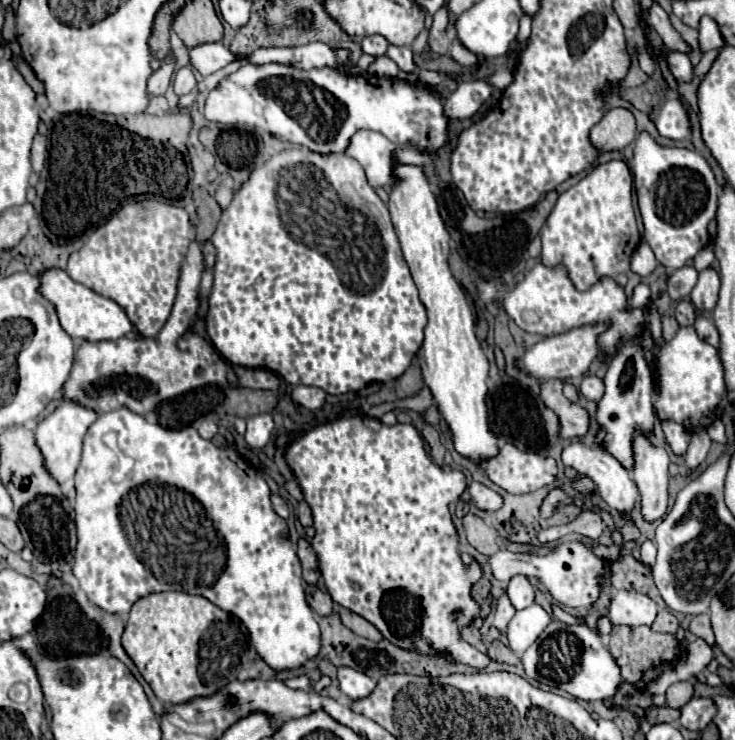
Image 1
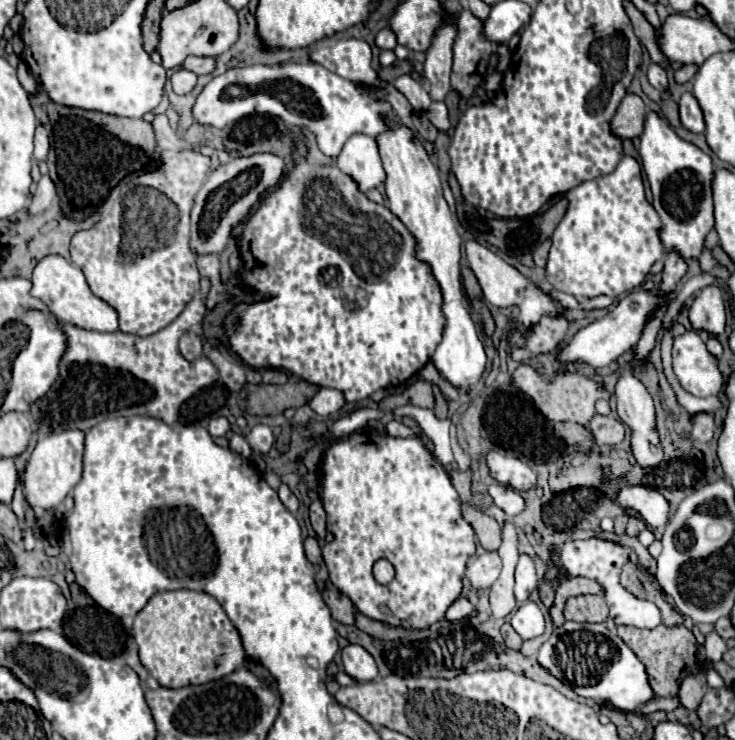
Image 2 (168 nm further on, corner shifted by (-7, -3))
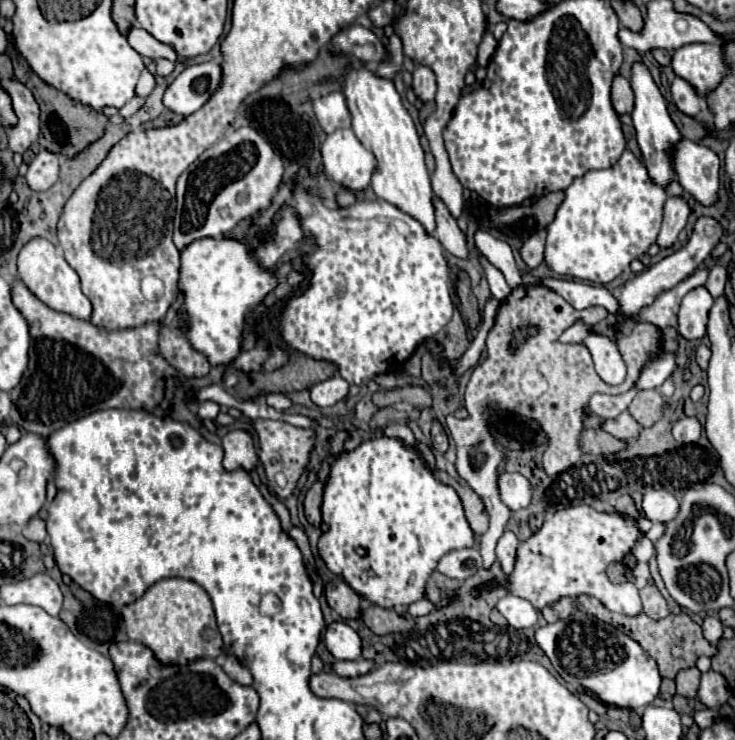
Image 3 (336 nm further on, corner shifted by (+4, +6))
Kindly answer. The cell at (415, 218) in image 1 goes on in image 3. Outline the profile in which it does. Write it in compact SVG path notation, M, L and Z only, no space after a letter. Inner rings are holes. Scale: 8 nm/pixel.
M367 67L351 69L345 75L345 87L343 93L349 101L349 111L353 117L353 131L357 139L363 143L365 149L369 149L375 159L377 167L371 177L371 187L375 195L403 213L417 219L427 235L435 233L435 193L431 187L431 179L425 167L425 153L419 143L419 135L415 129L415 123L407 109L401 103L399 93L395 91L393 81L377 77Z

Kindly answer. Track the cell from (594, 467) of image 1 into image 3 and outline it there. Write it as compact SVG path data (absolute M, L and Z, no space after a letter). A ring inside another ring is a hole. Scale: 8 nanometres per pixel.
M651 489L643 495L643 513L651 519L651 521L671 521L677 515L677 505L679 501L663 491L663 489Z

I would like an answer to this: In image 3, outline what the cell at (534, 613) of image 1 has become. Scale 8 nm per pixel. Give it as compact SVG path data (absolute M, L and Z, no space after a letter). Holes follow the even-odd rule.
M505 595L503 599L499 599L497 609L509 621L509 625L513 629L533 627L537 623L537 611L535 611L535 607L529 601L517 597L517 595Z

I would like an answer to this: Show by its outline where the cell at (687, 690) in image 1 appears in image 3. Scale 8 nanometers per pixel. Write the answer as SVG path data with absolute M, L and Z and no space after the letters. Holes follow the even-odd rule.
M689 667L689 669L681 669L675 677L677 683L677 693L683 697L693 699L697 695L697 687L699 687L699 669L697 667Z

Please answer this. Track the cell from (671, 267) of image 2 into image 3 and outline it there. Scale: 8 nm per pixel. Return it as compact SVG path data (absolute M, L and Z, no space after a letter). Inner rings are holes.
M669 197L667 203L665 203L665 217L663 217L661 233L657 237L657 245L661 249L669 249L669 247L675 245L677 235L687 225L687 217L689 217L687 203L679 197Z

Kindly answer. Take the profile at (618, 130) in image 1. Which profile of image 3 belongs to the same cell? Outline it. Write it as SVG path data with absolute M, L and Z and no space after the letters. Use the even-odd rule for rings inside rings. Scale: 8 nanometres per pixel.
M621 75L613 79L611 101L613 101L613 109L617 115L627 115L633 111L633 91L631 91L629 81Z

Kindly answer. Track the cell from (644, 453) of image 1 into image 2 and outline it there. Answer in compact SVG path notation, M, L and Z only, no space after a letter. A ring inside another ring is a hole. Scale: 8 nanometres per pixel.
M622 374L616 380L614 396L618 400L618 416L620 416L620 420L632 428L632 454L636 456L640 466L644 466L644 468L656 466L662 460L662 448L660 448L660 442L658 442L658 434L654 430L656 416L654 416L652 396L648 394L646 386L636 376Z

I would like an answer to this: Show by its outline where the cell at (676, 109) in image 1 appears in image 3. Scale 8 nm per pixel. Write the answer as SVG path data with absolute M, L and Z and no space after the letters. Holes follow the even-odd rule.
M675 77L675 81L671 83L671 95L673 95L673 103L677 105L679 111L683 111L689 117L695 117L701 109L701 97L695 93L695 89L681 77Z

